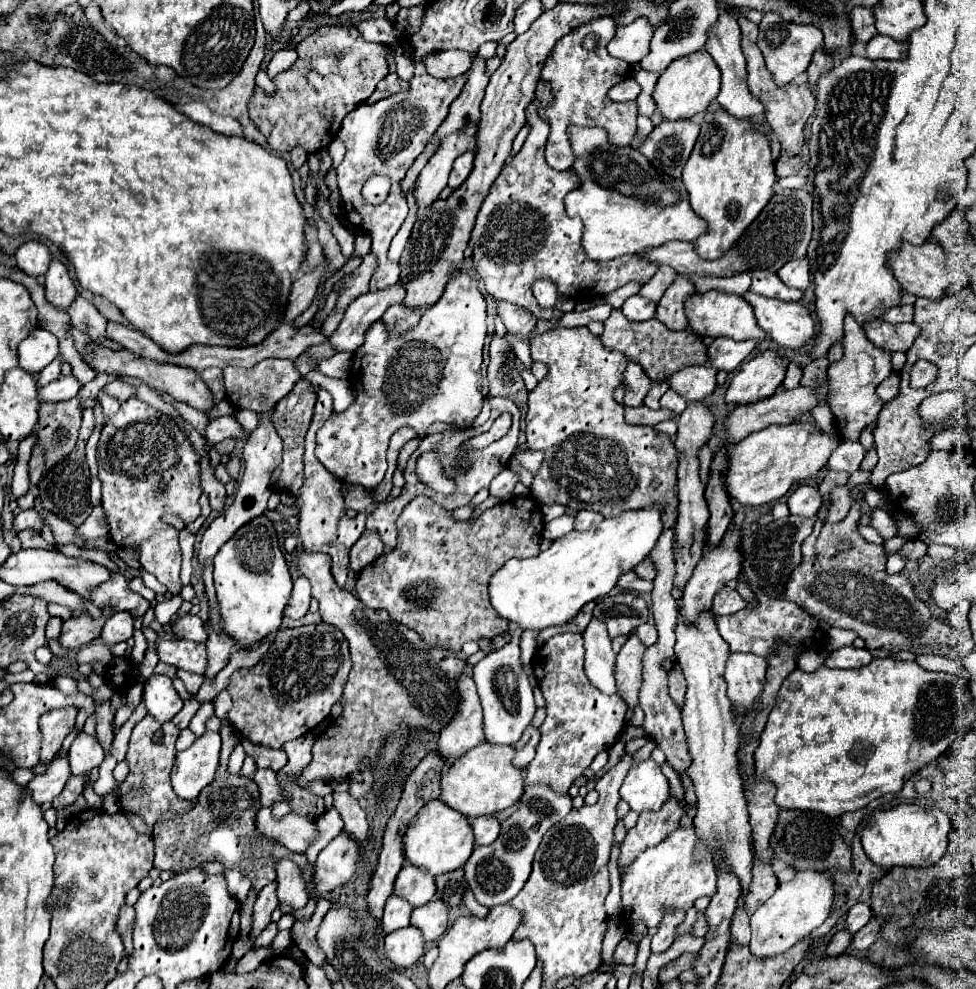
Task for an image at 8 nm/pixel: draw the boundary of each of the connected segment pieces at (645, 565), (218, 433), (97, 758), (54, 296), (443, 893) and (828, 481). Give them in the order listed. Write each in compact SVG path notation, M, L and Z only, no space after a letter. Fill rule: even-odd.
M645 559L641 565L635 567L635 573L637 573L641 579L649 579L649 581L651 581L651 579L657 575L657 569L655 569L655 565L653 565L651 559Z
M233 415L209 421L209 425L205 429L205 435L207 435L207 443L209 445L221 443L223 439L241 439L241 441L247 441L247 437L249 437L249 433L239 425L239 421Z
M79 733L69 749L69 767L71 775L87 775L91 769L99 767L105 753L103 747L99 745L97 737L91 737L87 733Z
M51 261L51 267L47 271L47 283L45 283L45 295L47 301L61 311L67 311L69 305L77 297L77 289L67 273L67 267L59 261Z
M457 869L453 873L437 875L435 883L437 883L437 893L435 893L437 899L445 901L445 905L449 905L449 907L457 907L461 903L463 893L467 889L463 869Z
M829 470L824 480L819 485L818 489L823 497L823 507L829 505L828 494L830 490L837 485L845 485L848 481L850 474L845 472L838 472Z

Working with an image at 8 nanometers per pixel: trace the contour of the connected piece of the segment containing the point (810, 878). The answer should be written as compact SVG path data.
M797 871L791 881L779 883L777 891L751 917L751 953L757 957L773 957L791 949L827 919L833 893L833 877L829 871Z

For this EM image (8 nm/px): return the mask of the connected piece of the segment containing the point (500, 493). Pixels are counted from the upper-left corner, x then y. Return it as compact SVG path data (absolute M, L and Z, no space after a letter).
M511 467L503 469L503 471L491 481L491 495L497 495L497 497L501 497L501 499L507 501L507 499L513 495L513 487L517 485L517 481L519 481L519 475L517 475Z

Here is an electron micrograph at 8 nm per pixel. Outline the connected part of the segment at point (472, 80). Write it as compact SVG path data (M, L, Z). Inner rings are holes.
M473 53L473 63L467 71L467 81L459 93L459 97L453 101L447 119L443 121L443 125L437 129L439 139L443 139L447 133L455 133L457 129L461 129L467 121L479 123L481 117L481 101L483 101L483 93L485 87L489 83L489 77L485 75L485 57L479 57L477 53Z

